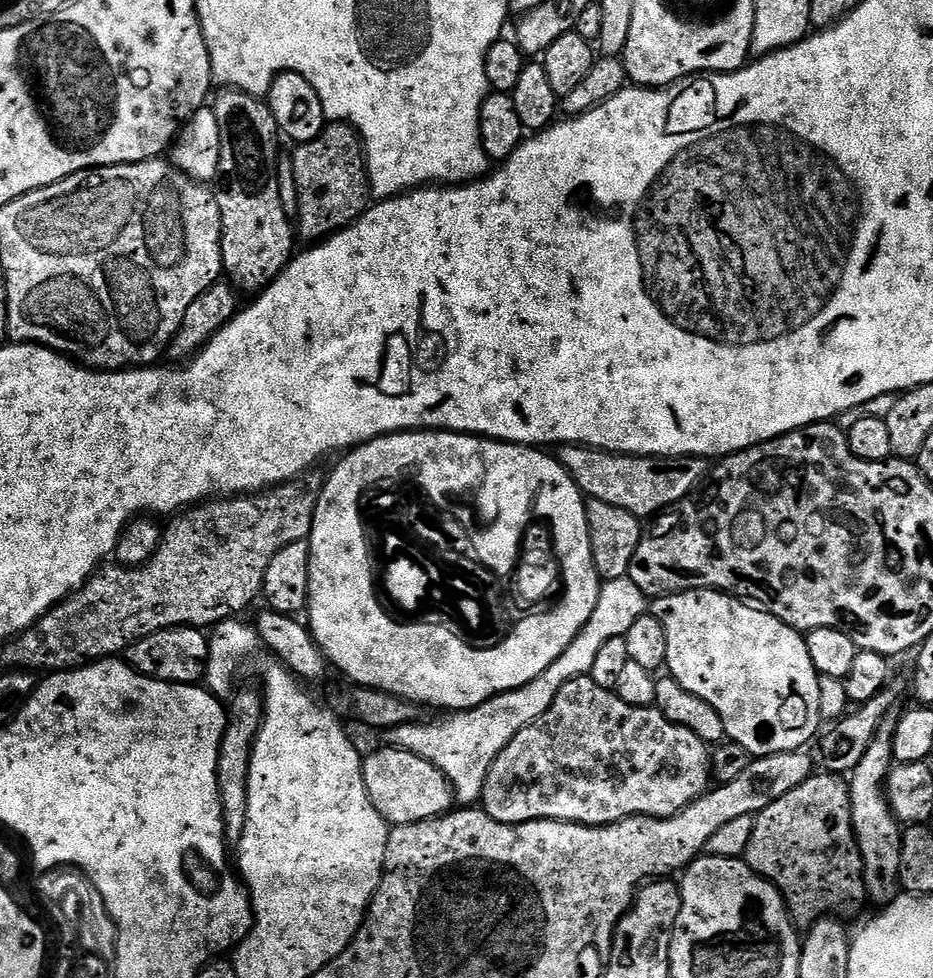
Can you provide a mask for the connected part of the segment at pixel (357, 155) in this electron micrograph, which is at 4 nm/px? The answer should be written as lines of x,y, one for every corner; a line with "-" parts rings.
335,122
325,123
322,134
318,134
318,138
314,138
310,142
299,145
295,149
296,153
290,156
292,161
292,173
294,174
294,182
296,183
296,198
294,201
294,224
298,229
298,236
304,240
304,242
319,242
328,239
328,237
333,236
335,232
341,232
348,225
354,223
354,221
359,217
364,215
370,207
370,189
368,186
368,168
364,164
364,146
360,139
359,132
356,129
351,128
349,124
337,124

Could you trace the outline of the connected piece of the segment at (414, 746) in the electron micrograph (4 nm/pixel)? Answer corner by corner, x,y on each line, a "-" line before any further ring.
629,576
603,581
598,594
598,606
594,606
594,614
590,614
586,626
578,630
574,642
570,642
570,646
566,646
560,657
550,662
550,666
546,666
546,670
542,670
538,678
526,682
526,686
521,688
500,692
473,708
453,711
449,720
432,720
429,724
417,722
389,728
383,733
383,743
410,754
418,754
418,758
438,766
438,770
442,770
442,774
450,782
457,805
479,805
484,795
486,774
494,758
498,758
498,754
506,750
506,746
522,729
529,728
535,720
542,718
542,714
546,714
546,710
550,710
550,702
558,698
558,690
562,690
566,682
589,675
601,646
610,642
610,638
626,635
630,626
634,626
638,618
646,615
649,608
649,597
638,590
638,586
634,586

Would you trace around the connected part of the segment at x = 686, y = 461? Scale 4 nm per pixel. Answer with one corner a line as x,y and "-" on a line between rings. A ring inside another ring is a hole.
585,444
559,445
558,459
588,500
610,502
610,506
622,506
622,510
630,510
630,514
641,518
655,517
692,495
705,483
710,472
709,461
703,456
624,456
620,452
603,452
601,448
588,448

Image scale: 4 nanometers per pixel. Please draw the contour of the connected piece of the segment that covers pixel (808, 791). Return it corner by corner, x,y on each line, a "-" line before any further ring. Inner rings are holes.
813,774
802,786
790,790
790,794
778,798
756,817
754,834
743,859
748,867
768,880
782,894
784,905
792,916
797,929
807,930
825,918
839,914
848,918
868,900
864,881
864,863
856,835
852,829
852,807
850,806
850,784
840,774

